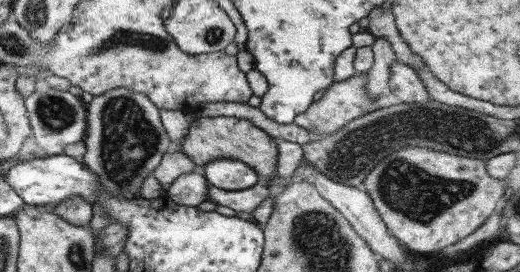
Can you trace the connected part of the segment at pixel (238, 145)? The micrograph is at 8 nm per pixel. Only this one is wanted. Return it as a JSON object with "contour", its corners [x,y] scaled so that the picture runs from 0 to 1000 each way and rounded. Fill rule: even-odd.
{"contour":[[[444,426],[383,430],[365,449],[346,537],[337,548],[346,551],[367,585],[381,621],[419,581],[450,581],[477,603],[494,647],[513,647],[521,658],[531,643],[531,574],[535,566],[531,526],[525,504],[479,441]]]}

